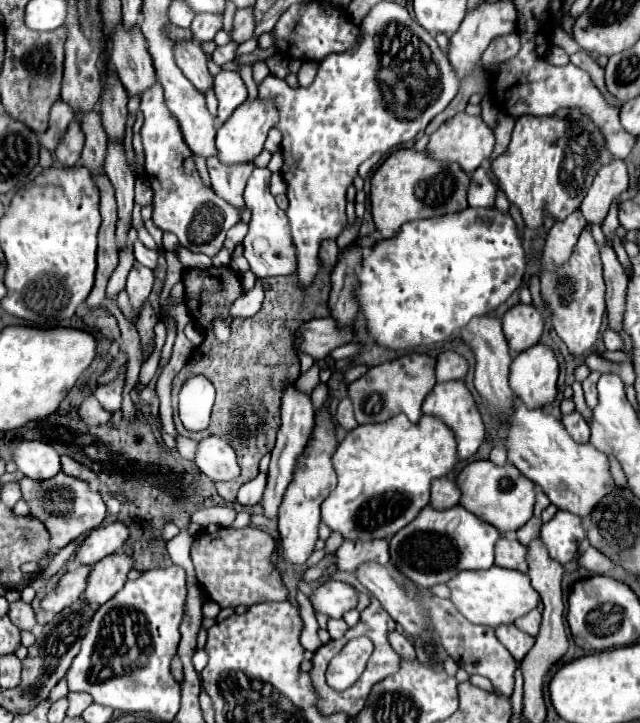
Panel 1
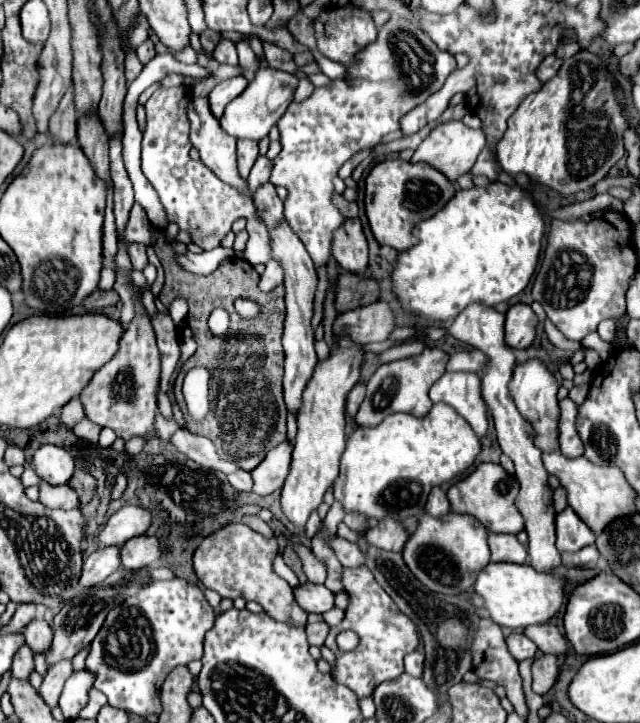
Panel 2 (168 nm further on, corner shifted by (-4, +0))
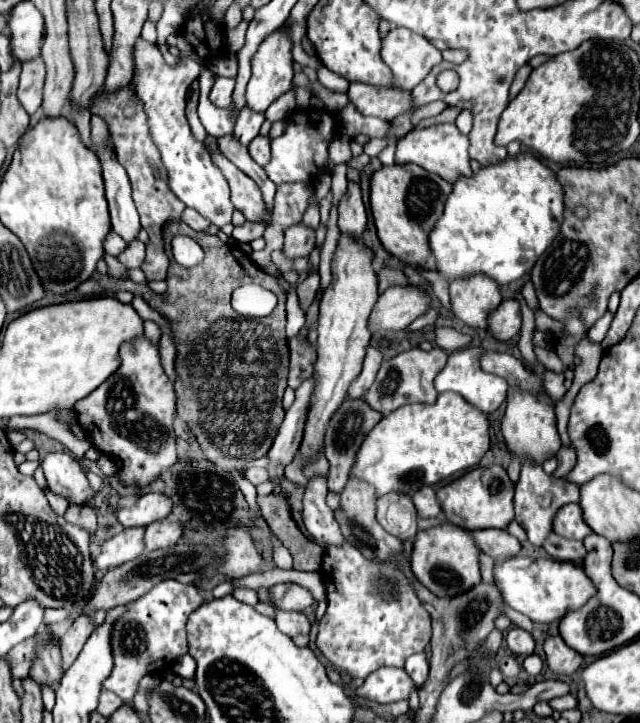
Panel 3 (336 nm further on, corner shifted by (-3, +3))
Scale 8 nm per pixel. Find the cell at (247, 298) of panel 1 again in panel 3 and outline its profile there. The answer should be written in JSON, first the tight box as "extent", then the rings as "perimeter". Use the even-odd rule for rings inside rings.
{"extent":[283,223,315,259],"perimeter":[[[303,223],[291,225],[285,231],[285,243],[283,243],[283,251],[289,259],[295,257],[307,257],[315,247],[315,231],[309,229]]]}

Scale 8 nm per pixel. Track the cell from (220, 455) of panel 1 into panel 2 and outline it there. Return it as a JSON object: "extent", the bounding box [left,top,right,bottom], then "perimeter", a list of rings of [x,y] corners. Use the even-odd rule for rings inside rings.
{"extent":[226,468,252,492],"perimeter":[[[238,468],[232,474],[226,474],[226,478],[232,484],[232,488],[236,488],[238,492],[248,492],[252,488],[252,476],[250,476],[250,472],[246,472],[242,468]]]}

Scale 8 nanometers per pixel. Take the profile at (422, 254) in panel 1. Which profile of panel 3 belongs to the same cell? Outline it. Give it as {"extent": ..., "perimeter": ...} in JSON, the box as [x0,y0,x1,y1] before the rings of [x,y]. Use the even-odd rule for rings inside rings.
{"extent":[429,153,563,285],"perimeter":[[[519,153],[517,157],[507,157],[507,161],[501,161],[499,165],[481,167],[469,177],[459,177],[459,181],[453,185],[451,195],[447,197],[443,217],[437,221],[435,229],[429,235],[429,243],[437,259],[437,269],[449,281],[475,273],[487,273],[499,285],[517,281],[531,271],[541,253],[559,235],[563,213],[563,185],[559,185],[555,171],[551,171],[547,163],[539,161],[539,157],[535,157],[533,153]]]}

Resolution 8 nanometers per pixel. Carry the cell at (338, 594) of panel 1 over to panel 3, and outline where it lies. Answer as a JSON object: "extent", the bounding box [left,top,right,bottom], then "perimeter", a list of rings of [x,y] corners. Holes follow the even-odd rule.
{"extent":[271,583,313,611],"perimeter":[[[279,583],[271,587],[271,603],[283,611],[303,611],[313,605],[313,597],[295,583]]]}

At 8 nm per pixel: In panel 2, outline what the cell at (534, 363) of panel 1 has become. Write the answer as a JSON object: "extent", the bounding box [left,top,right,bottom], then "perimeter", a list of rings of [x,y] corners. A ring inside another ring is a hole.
{"extent":[510,358,560,452],"perimeter":[[[532,358],[532,360],[524,362],[524,364],[518,364],[516,370],[514,370],[512,382],[510,382],[510,392],[512,392],[512,398],[516,402],[518,412],[524,418],[528,418],[532,422],[532,426],[534,426],[536,444],[544,452],[552,450],[552,448],[558,448],[558,416],[560,416],[558,398],[556,398],[558,382],[552,376],[552,372],[548,370],[548,366],[540,358]]]}

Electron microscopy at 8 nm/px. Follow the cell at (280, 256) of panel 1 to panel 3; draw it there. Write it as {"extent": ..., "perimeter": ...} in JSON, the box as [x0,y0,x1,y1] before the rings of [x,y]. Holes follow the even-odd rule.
{"extent":[251,135,271,167],"perimeter":[[[257,135],[255,141],[251,141],[251,157],[263,167],[269,161],[269,153],[271,153],[269,135]]]}

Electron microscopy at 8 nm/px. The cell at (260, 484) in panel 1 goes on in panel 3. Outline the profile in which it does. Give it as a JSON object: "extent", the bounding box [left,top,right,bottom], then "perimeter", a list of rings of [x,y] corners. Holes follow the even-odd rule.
{"extent":[269,377,315,471],"perimeter":[[[309,377],[295,391],[295,401],[287,411],[269,451],[269,457],[273,459],[273,463],[269,465],[271,471],[277,463],[289,465],[293,455],[299,451],[299,437],[303,437],[303,417],[307,417],[307,405],[311,405],[311,385],[315,385],[315,381],[311,381]]]}

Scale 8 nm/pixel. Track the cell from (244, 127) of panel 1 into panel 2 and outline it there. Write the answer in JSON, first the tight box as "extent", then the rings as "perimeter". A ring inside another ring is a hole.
{"extent":[220,68,298,140],"perimeter":[[[274,68],[260,70],[256,74],[256,78],[248,84],[248,88],[226,106],[226,112],[220,118],[222,130],[226,134],[234,136],[236,140],[262,140],[262,138],[266,138],[268,132],[272,130],[272,126],[278,124],[278,120],[284,116],[288,104],[292,102],[296,84],[298,84],[298,78],[288,72],[280,72]]]}

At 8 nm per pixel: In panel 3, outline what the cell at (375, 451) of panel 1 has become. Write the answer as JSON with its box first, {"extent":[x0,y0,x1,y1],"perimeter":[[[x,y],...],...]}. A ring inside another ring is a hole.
{"extent":[351,393,491,497],"perimeter":[[[439,393],[437,401],[433,405],[425,403],[411,403],[395,409],[387,417],[383,417],[373,431],[365,437],[361,443],[361,449],[357,451],[357,461],[351,471],[351,475],[367,481],[377,489],[377,497],[399,491],[413,495],[415,489],[421,485],[433,485],[461,469],[471,469],[475,467],[481,457],[489,451],[491,439],[489,439],[489,419],[485,413],[479,413],[479,409],[473,409],[459,397],[459,393]]]}

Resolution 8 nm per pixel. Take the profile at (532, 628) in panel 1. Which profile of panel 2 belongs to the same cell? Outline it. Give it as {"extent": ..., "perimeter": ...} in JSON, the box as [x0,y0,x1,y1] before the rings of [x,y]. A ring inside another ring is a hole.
{"extent":[524,622,566,654],"perimeter":[[[550,622],[546,624],[534,624],[524,628],[524,634],[542,650],[550,654],[564,654],[566,652],[566,640],[558,632],[558,628]]]}

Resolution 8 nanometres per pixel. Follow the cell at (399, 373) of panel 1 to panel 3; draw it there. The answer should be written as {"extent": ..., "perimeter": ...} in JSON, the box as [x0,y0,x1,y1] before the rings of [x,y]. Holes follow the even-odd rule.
{"extent":[365,347,447,415],"perimeter":[[[433,347],[431,351],[411,349],[405,353],[399,353],[387,361],[383,361],[383,365],[375,377],[375,383],[365,393],[365,401],[383,415],[389,415],[391,411],[399,409],[401,405],[407,405],[407,403],[435,403],[437,391],[433,387],[433,379],[445,367],[445,363],[447,363],[447,353],[439,347]]]}

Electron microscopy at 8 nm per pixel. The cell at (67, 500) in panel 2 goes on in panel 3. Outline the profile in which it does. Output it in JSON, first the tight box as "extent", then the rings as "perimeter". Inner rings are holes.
{"extent":[47,491,69,515],"perimeter":[[[47,491],[47,499],[49,499],[49,503],[51,503],[51,507],[53,507],[53,511],[55,511],[57,515],[65,515],[69,503],[67,503],[63,497],[57,497],[57,495],[53,495],[51,491]]]}

